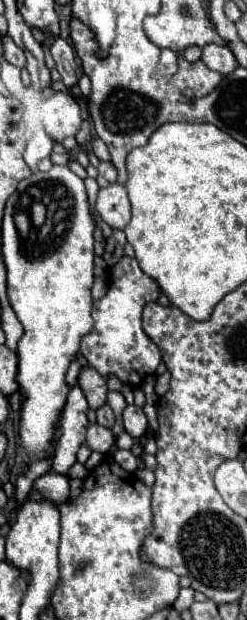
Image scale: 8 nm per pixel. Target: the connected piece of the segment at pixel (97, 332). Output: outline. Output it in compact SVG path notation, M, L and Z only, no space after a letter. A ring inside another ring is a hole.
M123 257L111 271L109 271L109 291L103 299L95 301L93 305L93 329L81 339L81 355L87 359L87 365L97 369L97 371L105 371L105 377L109 373L115 373L123 383L129 383L133 387L139 387L143 383L143 379L151 373L155 373L157 365L161 363L161 351L159 347L147 337L147 333L143 331L141 327L141 313L143 313L143 307L151 301L157 301L157 297L161 295L161 289L159 285L149 277L145 275L137 261L131 259L131 257Z

